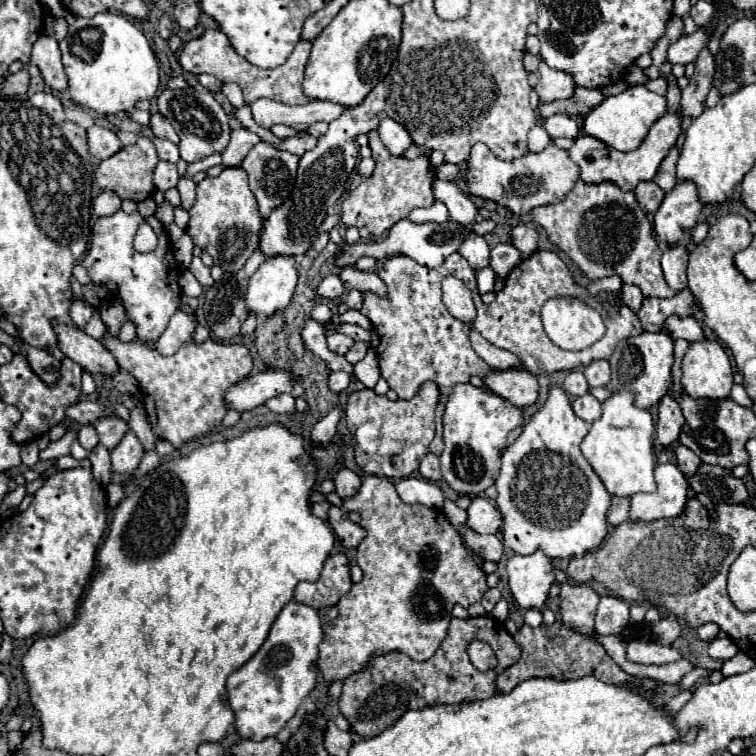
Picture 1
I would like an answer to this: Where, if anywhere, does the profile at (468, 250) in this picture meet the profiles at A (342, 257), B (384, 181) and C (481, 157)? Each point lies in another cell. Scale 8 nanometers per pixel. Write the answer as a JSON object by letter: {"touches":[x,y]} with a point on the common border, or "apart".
{"A":{"touches":[463,240]},"B":"apart","C":"apart"}

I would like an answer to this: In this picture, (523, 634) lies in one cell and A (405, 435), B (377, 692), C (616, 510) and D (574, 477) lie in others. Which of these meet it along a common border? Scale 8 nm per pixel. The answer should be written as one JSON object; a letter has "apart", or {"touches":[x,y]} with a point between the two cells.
{"A":"apart","B":{"touches":[511,664]},"C":"apart","D":"apart"}

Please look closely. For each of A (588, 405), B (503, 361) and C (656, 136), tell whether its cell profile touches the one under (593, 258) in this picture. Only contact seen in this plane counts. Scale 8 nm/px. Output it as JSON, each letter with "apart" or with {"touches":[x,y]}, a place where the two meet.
{"A":"apart","B":"apart","C":{"touches":[606,181]}}

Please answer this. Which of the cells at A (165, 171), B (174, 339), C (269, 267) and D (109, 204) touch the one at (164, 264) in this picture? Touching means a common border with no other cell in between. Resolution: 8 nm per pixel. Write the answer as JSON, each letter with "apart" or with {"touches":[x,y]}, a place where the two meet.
{"A":"apart","B":{"touches":[166,327]},"C":"apart","D":{"touches":[108,215]}}

